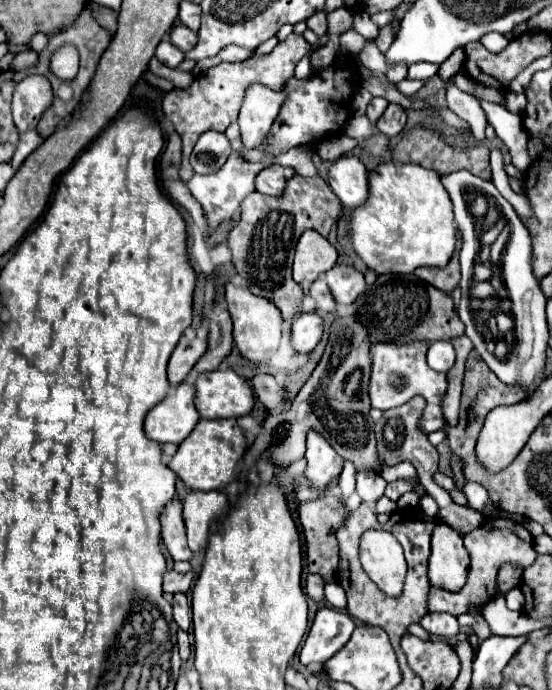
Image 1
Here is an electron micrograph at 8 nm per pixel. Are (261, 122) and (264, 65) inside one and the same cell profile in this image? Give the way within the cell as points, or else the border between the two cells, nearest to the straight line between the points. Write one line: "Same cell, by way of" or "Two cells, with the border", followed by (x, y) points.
Two cells, with the border (237, 122), (246, 89), (250, 85), (261, 83), (274, 91), (281, 91), (283, 89)

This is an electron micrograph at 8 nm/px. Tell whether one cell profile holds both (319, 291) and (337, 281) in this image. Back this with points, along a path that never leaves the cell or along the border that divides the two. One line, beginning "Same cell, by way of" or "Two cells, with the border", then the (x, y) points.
Two cells, with the border (323, 276), (339, 308)

